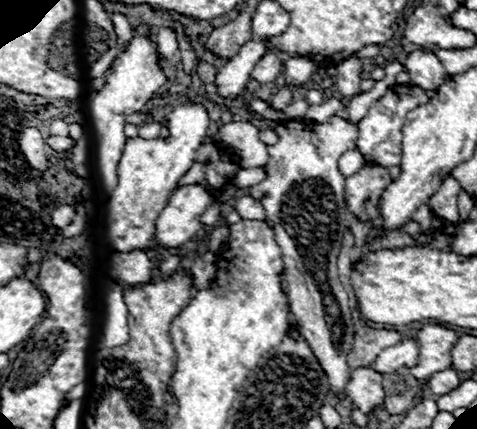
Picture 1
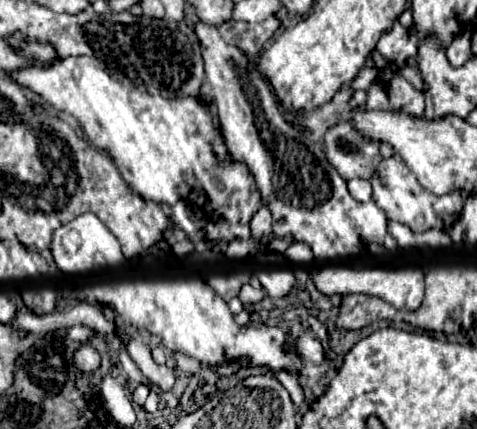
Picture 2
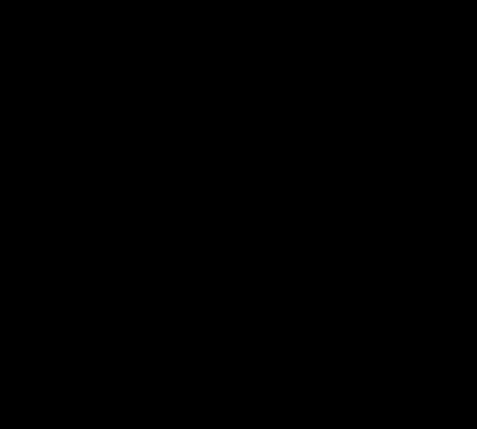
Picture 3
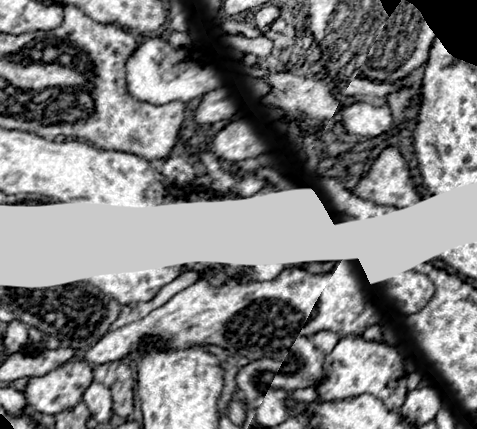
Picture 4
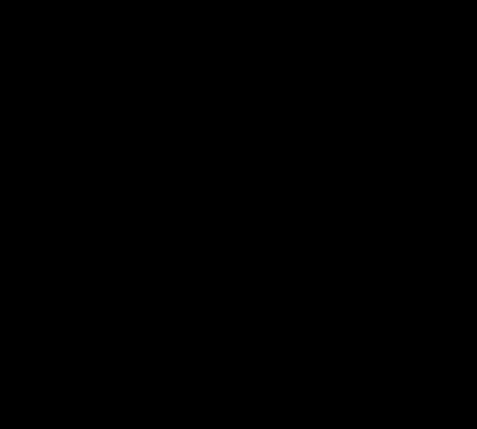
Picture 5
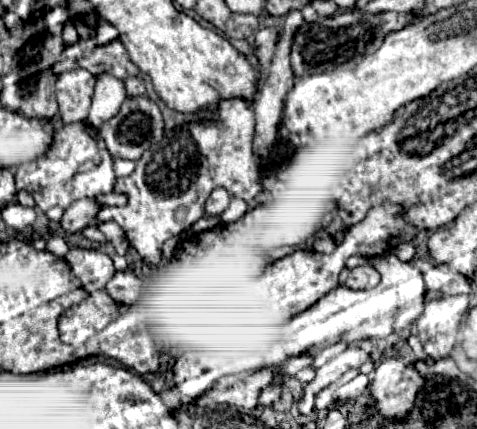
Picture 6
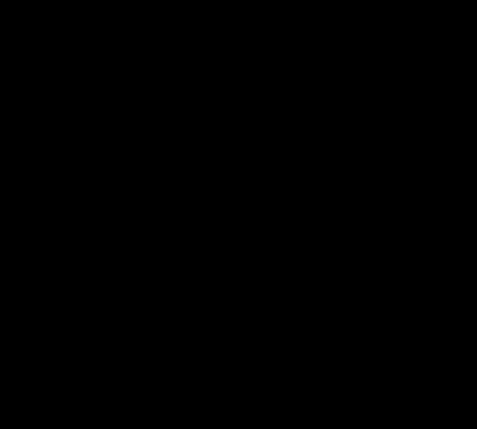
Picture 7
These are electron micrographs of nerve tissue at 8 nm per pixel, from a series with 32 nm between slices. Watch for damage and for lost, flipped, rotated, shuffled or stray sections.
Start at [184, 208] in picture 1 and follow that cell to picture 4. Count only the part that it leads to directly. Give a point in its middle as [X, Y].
[243, 138]

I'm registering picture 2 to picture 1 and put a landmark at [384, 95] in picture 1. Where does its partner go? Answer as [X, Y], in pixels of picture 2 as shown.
[432, 229]

